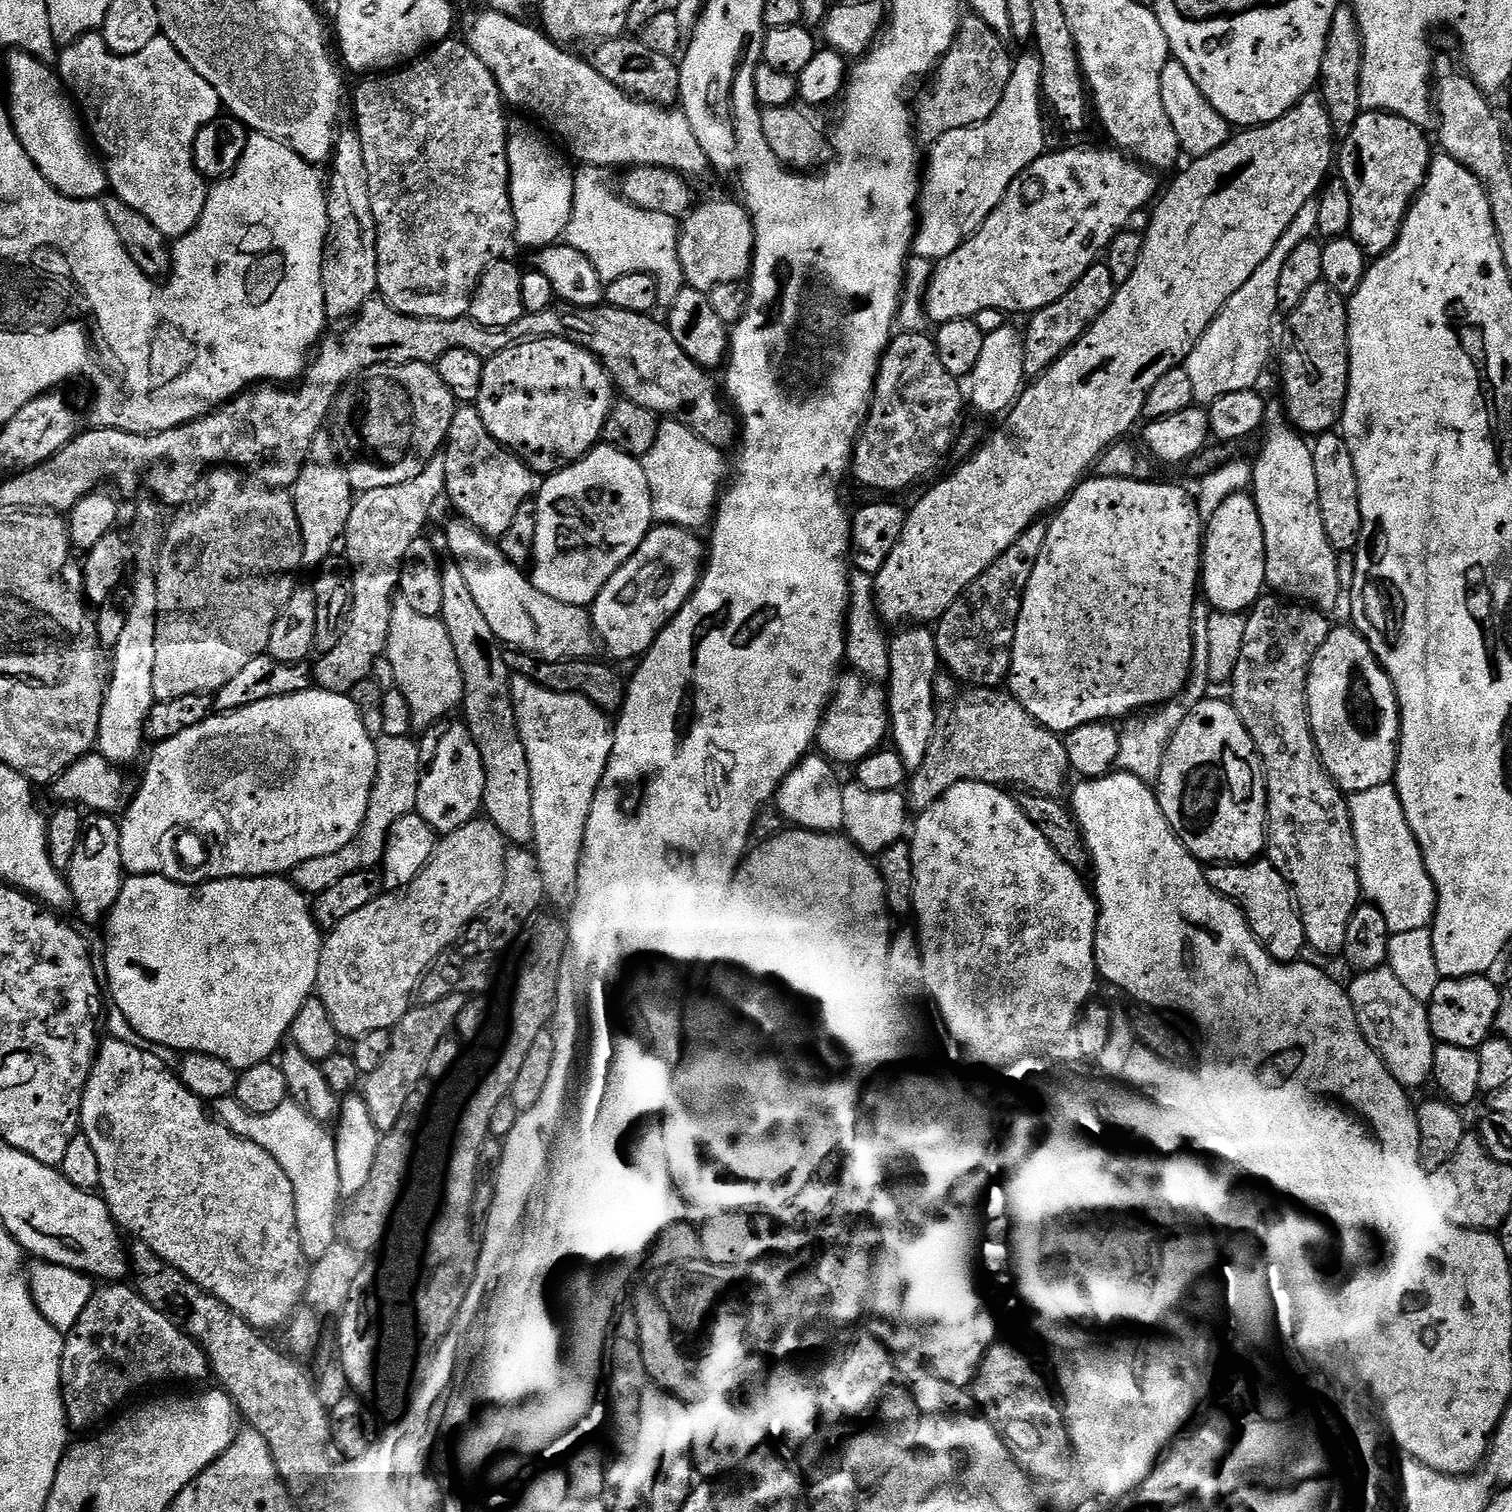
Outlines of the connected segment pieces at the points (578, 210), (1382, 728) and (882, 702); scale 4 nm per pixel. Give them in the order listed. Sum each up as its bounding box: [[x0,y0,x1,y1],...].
[[566,166,686,302],[1308,627,1400,794],[819,675,890,762]]

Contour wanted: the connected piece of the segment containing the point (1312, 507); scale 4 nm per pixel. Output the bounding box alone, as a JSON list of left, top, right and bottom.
[1252,407,1344,612]

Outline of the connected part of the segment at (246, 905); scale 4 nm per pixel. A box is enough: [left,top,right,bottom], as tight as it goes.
[104,875,322,1070]

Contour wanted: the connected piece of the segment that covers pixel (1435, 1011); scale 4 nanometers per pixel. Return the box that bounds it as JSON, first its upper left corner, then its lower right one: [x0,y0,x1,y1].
[1430,975,1502,1049]

